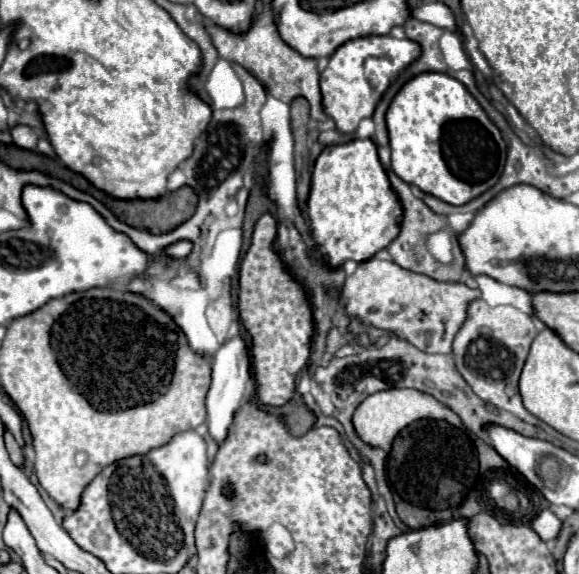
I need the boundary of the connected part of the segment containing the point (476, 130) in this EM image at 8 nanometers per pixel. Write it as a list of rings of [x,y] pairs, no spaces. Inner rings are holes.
[[[423,72],[409,80],[387,110],[387,128],[393,172],[447,204],[467,204],[489,190],[503,172],[507,144],[499,128],[471,92],[447,74]]]

